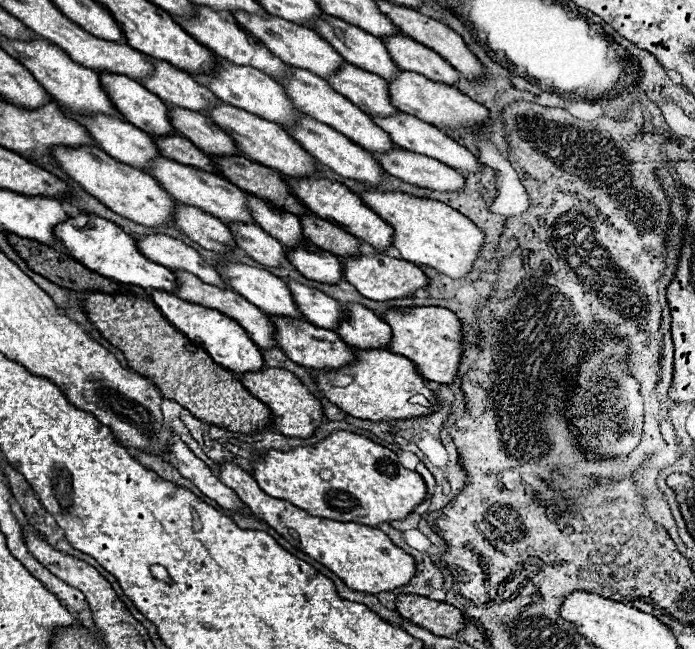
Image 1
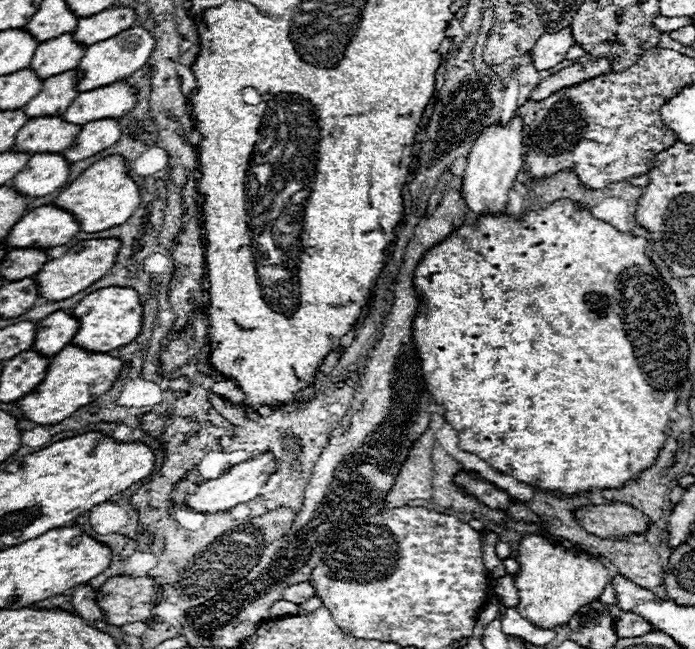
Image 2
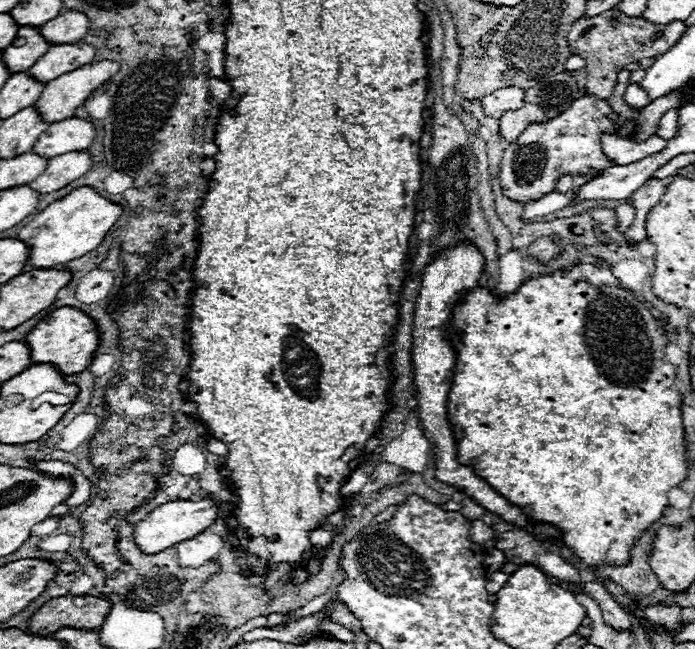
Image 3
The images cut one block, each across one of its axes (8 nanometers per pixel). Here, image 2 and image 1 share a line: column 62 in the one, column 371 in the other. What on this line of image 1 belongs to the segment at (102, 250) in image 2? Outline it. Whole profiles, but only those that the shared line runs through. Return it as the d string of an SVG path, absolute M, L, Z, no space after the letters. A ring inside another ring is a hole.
M384 254L348 256L348 258L342 258L342 266L344 266L346 282L350 282L362 296L366 296L370 300L376 300L376 302L412 296L414 290L424 288L428 284L426 274L418 266L408 264L406 260L396 260L396 258L384 256Z

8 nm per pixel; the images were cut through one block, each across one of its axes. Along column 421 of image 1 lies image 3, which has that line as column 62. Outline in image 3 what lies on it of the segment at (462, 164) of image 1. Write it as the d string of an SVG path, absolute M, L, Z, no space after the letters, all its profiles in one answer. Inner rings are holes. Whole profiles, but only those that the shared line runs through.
M66 118L62 122L52 122L46 132L34 144L34 152L46 158L54 158L66 152L86 150L96 138L96 128L84 118Z

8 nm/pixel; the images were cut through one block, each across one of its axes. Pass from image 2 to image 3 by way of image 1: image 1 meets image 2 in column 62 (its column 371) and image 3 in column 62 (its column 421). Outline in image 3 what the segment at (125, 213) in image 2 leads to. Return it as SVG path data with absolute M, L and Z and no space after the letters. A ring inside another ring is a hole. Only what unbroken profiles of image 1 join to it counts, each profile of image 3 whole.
M80 186L66 194L64 198L48 204L42 212L38 212L20 232L18 238L28 242L30 248L30 266L36 268L52 268L56 264L70 262L80 258L102 244L110 228L122 216L122 206L102 198L94 188Z

